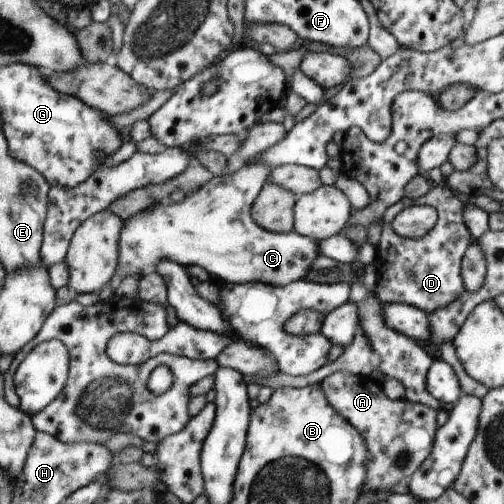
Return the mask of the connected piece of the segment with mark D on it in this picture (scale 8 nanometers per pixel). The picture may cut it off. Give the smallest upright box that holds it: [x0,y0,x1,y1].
[372,184,471,313]

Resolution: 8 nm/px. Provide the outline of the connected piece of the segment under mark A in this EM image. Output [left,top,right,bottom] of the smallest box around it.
[319,371,438,492]

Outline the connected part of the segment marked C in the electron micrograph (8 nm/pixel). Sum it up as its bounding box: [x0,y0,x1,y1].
[107,163,320,290]

